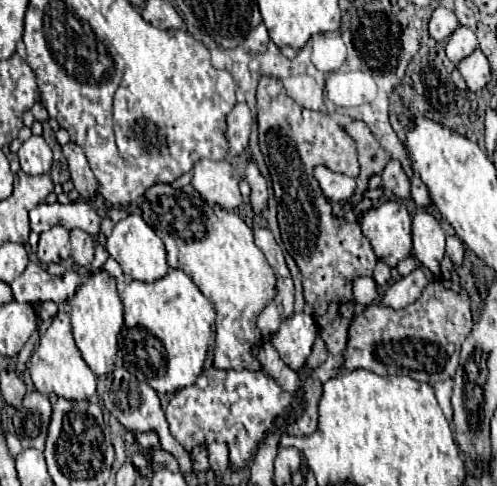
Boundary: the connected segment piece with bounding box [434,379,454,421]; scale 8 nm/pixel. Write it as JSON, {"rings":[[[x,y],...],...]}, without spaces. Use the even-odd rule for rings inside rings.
{"rings":[[[446,379],[446,381],[440,381],[434,385],[434,391],[436,391],[436,399],[446,415],[446,419],[450,421],[452,419],[452,405],[450,405],[450,395],[452,395],[452,387],[454,387],[454,381],[452,379]]]}

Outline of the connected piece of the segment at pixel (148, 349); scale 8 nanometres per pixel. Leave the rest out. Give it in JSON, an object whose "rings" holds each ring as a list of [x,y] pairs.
{"rings":[[[170,269],[168,275],[154,283],[132,281],[120,297],[124,303],[122,359],[138,381],[148,383],[158,393],[172,395],[192,385],[202,373],[202,365],[207,370],[213,366],[213,352],[208,347],[215,333],[215,311],[182,269]]]}

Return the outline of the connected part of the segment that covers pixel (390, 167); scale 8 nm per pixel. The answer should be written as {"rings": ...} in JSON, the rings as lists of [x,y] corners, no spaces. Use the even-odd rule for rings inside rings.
{"rings":[[[390,159],[382,171],[382,187],[392,191],[400,199],[410,199],[410,181],[400,165],[400,161]]]}

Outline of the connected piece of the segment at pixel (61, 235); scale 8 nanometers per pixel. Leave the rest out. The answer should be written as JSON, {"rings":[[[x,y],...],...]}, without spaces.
{"rings":[[[60,225],[40,233],[38,251],[36,251],[40,263],[64,263],[70,257],[70,237],[68,231]]]}

